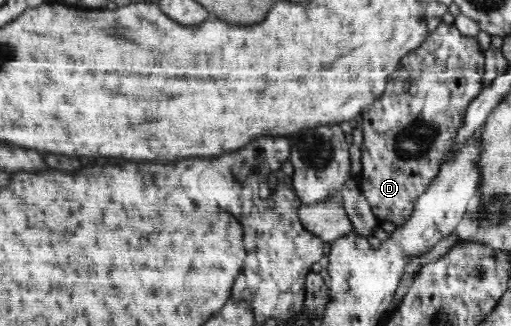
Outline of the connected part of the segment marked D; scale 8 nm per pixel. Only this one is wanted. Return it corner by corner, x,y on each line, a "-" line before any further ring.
441,22
436,29
431,32
424,42
414,51
408,53
404,58
400,59
399,67
389,76
387,85
385,86
384,92
371,104
370,107
364,109
361,115
363,116
362,130
364,143
362,144
362,175
357,179
360,189
363,191
367,202
372,208
374,217
377,219
379,224
385,222
391,222
392,224
401,225
412,216
412,212
415,211
416,202
419,196
429,188
430,184
435,180
436,176
439,175
440,168
450,156
452,148
455,147
455,143
458,139
458,132
462,128
463,124
466,123
466,112
472,102
476,98
476,95
484,89
484,63
485,56
482,56
480,48
478,48
478,42
472,40
472,38
464,38
460,34
460,31
456,29
454,23
443,23

